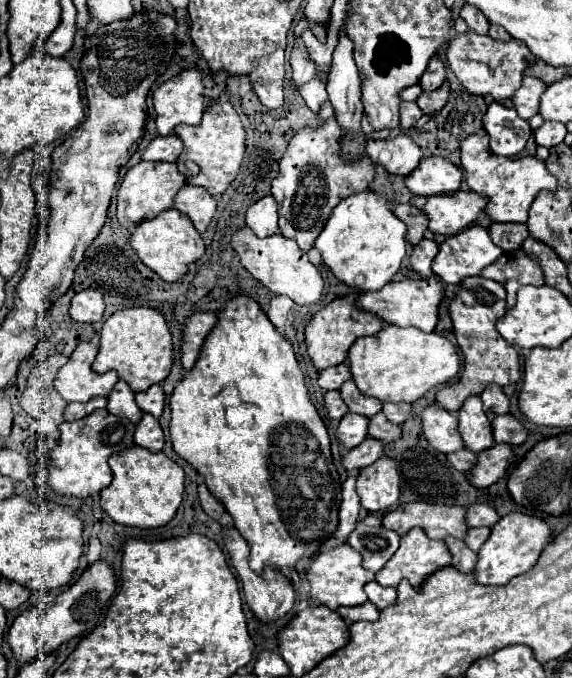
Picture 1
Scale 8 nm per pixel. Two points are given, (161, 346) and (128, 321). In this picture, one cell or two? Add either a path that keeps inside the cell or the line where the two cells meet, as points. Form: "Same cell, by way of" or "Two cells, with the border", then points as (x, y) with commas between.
Same cell, by way of (153, 337), (139, 329)

